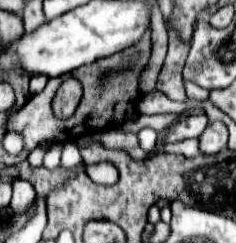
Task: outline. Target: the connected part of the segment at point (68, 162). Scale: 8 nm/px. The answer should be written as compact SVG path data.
M65 142L63 144L63 154L61 154L61 166L67 168L67 170L73 170L73 168L81 166L81 162L83 162L81 154L73 154L71 142Z

